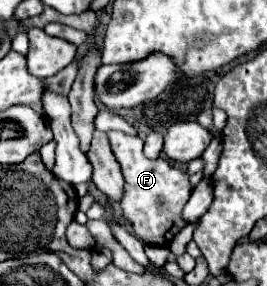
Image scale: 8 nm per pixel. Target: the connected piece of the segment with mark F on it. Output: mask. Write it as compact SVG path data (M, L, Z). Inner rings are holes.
M108 132L108 138L114 156L122 166L122 174L126 182L124 194L120 198L124 218L130 220L136 236L144 244L168 246L174 240L174 236L186 226L186 222L182 220L182 208L192 194L192 186L188 180L190 176L180 168L174 168L166 158L156 158L156 160L146 158L142 152L142 140L138 136ZM160 200L164 200L164 204L160 204Z

